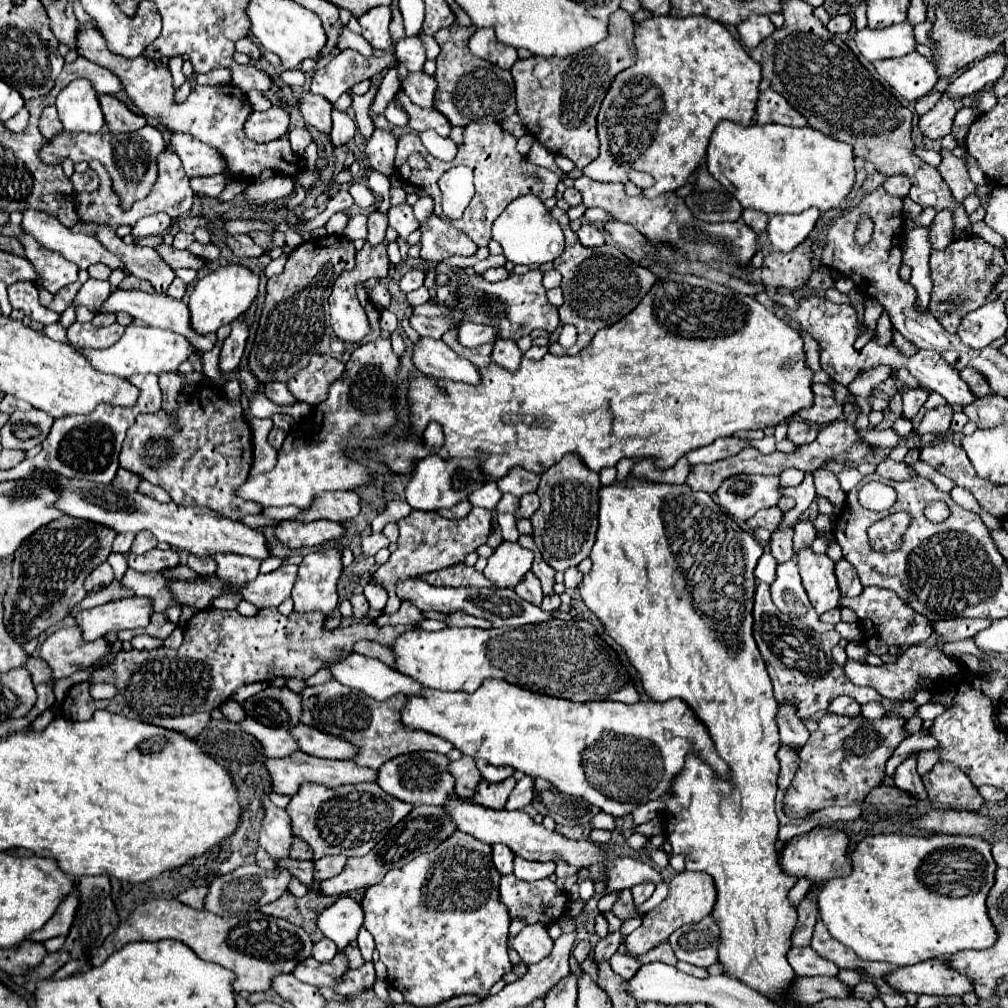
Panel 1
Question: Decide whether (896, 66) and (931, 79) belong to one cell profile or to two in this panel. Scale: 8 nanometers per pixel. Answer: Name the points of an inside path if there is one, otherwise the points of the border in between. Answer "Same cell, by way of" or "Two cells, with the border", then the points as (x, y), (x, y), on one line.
Same cell, by way of (915, 70)

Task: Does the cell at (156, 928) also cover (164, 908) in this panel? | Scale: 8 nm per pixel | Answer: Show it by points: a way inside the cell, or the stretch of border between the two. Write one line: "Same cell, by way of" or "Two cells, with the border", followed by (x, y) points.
Same cell, by way of (157, 915)

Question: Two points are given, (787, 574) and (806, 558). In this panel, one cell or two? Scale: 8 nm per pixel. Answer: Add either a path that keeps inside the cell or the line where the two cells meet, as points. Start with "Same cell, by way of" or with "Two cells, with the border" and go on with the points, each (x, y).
Two cells, with the border (794, 556), (797, 560), (797, 567), (803, 587), (807, 592), (808, 598), (811, 600), (811, 605), (820, 614)

